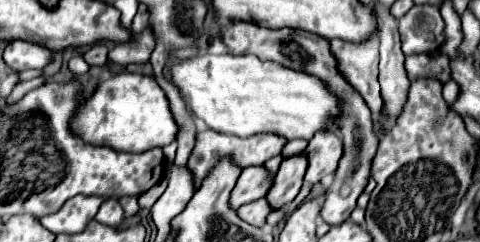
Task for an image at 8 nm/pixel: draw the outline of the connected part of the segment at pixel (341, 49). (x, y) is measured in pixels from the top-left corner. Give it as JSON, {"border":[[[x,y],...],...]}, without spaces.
{"border":[[[370,38],[364,44],[352,44],[344,40],[330,40],[330,50],[336,58],[342,78],[366,100],[372,116],[380,114],[382,98],[378,86],[379,38]]]}

